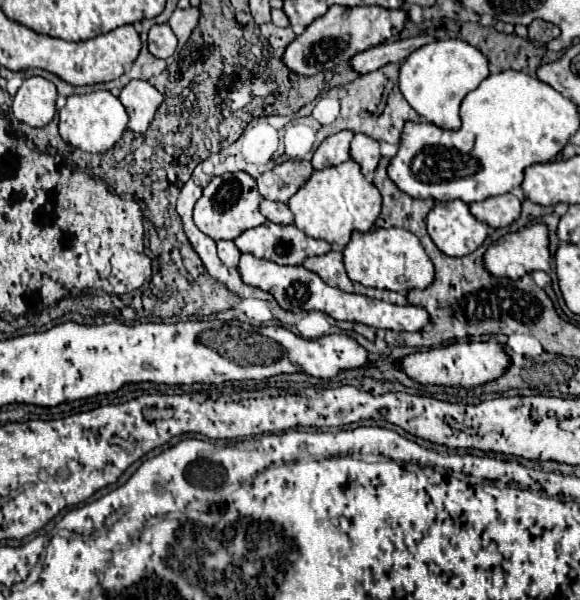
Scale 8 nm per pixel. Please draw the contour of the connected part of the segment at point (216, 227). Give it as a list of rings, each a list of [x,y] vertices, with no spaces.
[[[234,172],[234,174],[222,174],[212,178],[212,182],[204,188],[202,198],[194,206],[194,222],[196,226],[210,236],[212,240],[234,240],[244,230],[262,226],[266,218],[260,214],[258,206],[262,202],[262,196],[256,188],[256,180],[248,176],[246,172]]]

